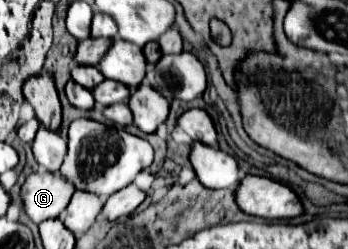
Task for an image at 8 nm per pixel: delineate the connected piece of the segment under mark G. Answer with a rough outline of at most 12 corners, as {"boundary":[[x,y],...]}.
{"boundary":[[33,173],[21,187],[23,211],[35,225],[65,211],[73,185]]}

